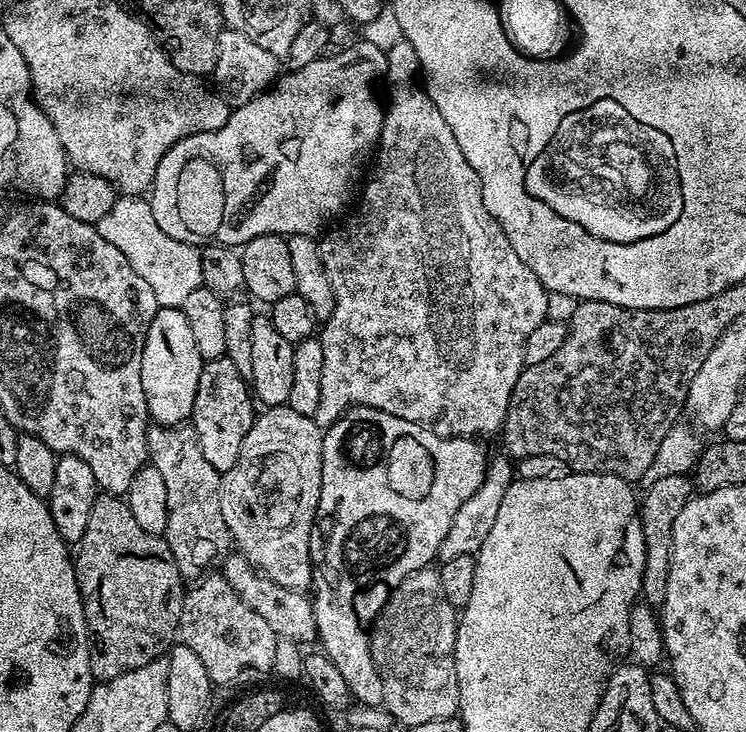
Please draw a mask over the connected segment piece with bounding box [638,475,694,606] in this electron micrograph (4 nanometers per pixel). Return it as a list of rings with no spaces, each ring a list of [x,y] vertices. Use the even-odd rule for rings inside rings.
[[[687,475],[660,478],[649,488],[643,489],[638,507],[642,538],[646,542],[646,570],[642,572],[640,591],[643,603],[649,606],[663,605],[666,598],[666,582],[670,582],[670,558],[674,546],[674,518],[678,518],[682,506],[686,506],[693,495],[694,484]]]

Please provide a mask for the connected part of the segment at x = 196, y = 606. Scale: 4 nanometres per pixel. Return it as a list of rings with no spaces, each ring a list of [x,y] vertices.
[[[222,574],[205,575],[185,591],[178,636],[183,644],[194,650],[194,654],[198,654],[198,658],[202,658],[206,674],[210,674],[216,686],[255,685],[260,682],[255,680],[269,675],[275,666],[278,641],[275,630],[262,614],[250,610],[250,606],[242,602],[238,590],[234,590]]]

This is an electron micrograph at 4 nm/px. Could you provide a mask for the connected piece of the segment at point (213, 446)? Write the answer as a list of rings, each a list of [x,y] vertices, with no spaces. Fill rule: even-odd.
[[[228,355],[207,361],[198,378],[198,394],[194,394],[190,426],[198,434],[198,442],[202,446],[202,454],[206,454],[206,462],[210,462],[216,472],[223,474],[230,470],[230,466],[234,466],[234,462],[238,462],[238,454],[246,442],[246,434],[250,434],[257,415],[258,408],[254,403],[254,393],[249,381],[238,370],[238,366],[230,362]]]

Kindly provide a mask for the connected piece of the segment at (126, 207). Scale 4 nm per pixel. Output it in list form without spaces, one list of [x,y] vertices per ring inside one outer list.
[[[136,194],[121,195],[94,227],[106,242],[118,246],[118,250],[126,254],[130,266],[150,282],[150,290],[154,290],[159,307],[180,308],[186,297],[203,285],[201,249],[187,240],[170,238],[170,234],[154,222],[152,206],[147,199]]]

